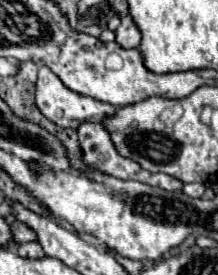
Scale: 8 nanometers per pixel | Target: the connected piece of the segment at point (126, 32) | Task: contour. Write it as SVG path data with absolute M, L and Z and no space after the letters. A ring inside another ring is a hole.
M124 17L120 27L116 29L116 39L114 39L120 47L124 49L136 49L140 43L140 29L136 29L132 17Z

